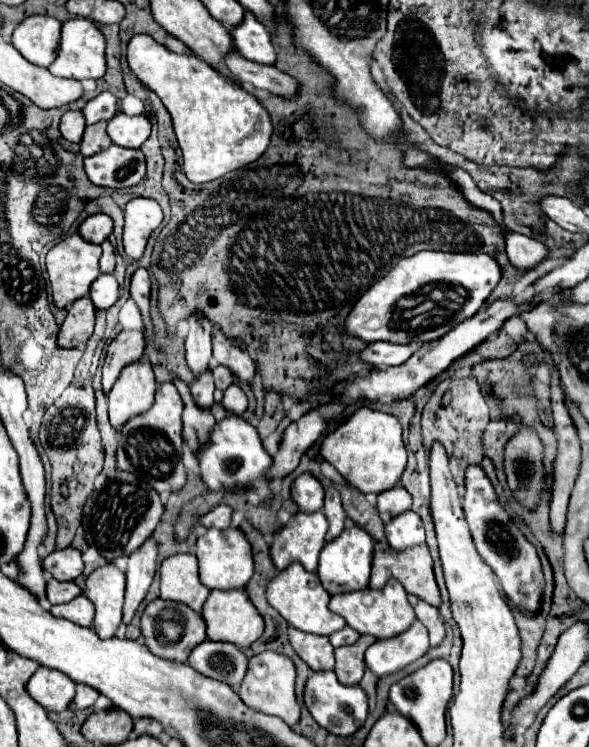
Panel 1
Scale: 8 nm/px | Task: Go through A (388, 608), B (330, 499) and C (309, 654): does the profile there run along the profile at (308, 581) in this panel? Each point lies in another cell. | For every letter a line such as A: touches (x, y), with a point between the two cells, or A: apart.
A: touches (335, 612)
B: apart
C: touches (308, 632)

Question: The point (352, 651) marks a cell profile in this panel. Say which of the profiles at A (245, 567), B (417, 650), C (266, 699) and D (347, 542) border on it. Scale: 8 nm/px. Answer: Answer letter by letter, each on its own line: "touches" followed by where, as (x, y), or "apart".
A: apart
B: touches (365, 652)
C: apart
D: apart

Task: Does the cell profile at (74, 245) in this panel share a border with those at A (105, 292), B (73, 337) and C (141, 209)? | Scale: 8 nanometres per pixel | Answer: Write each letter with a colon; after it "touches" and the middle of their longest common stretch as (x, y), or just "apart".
A: touches (92, 283)
B: touches (75, 300)
C: apart

